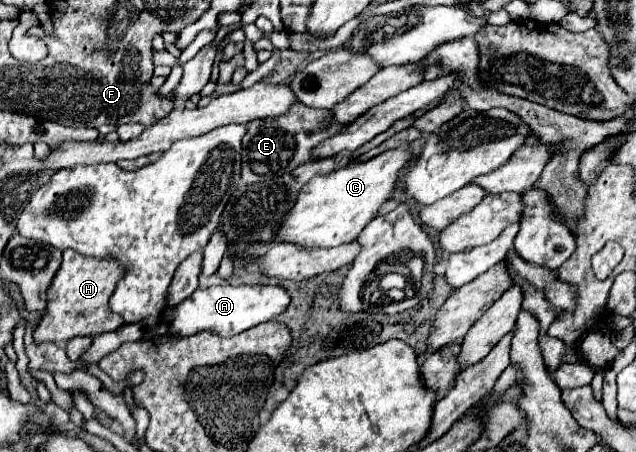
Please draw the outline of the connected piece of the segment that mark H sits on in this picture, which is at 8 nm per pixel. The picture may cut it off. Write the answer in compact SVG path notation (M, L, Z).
M73 250L63 252L61 268L57 270L51 288L47 290L47 308L33 328L33 340L39 342L67 342L75 336L99 336L103 332L115 332L123 326L123 318L109 310L107 302L113 294L117 280L123 276L123 268L115 260L97 260L81 256Z

